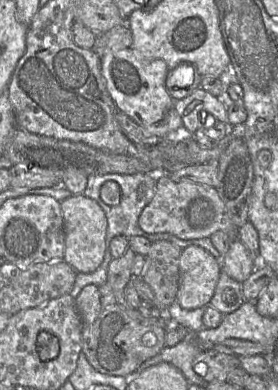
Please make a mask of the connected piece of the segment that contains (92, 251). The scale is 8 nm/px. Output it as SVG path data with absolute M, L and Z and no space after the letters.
M83 194L61 202L65 232L64 260L77 273L92 273L102 264L106 250L107 218L99 204Z

